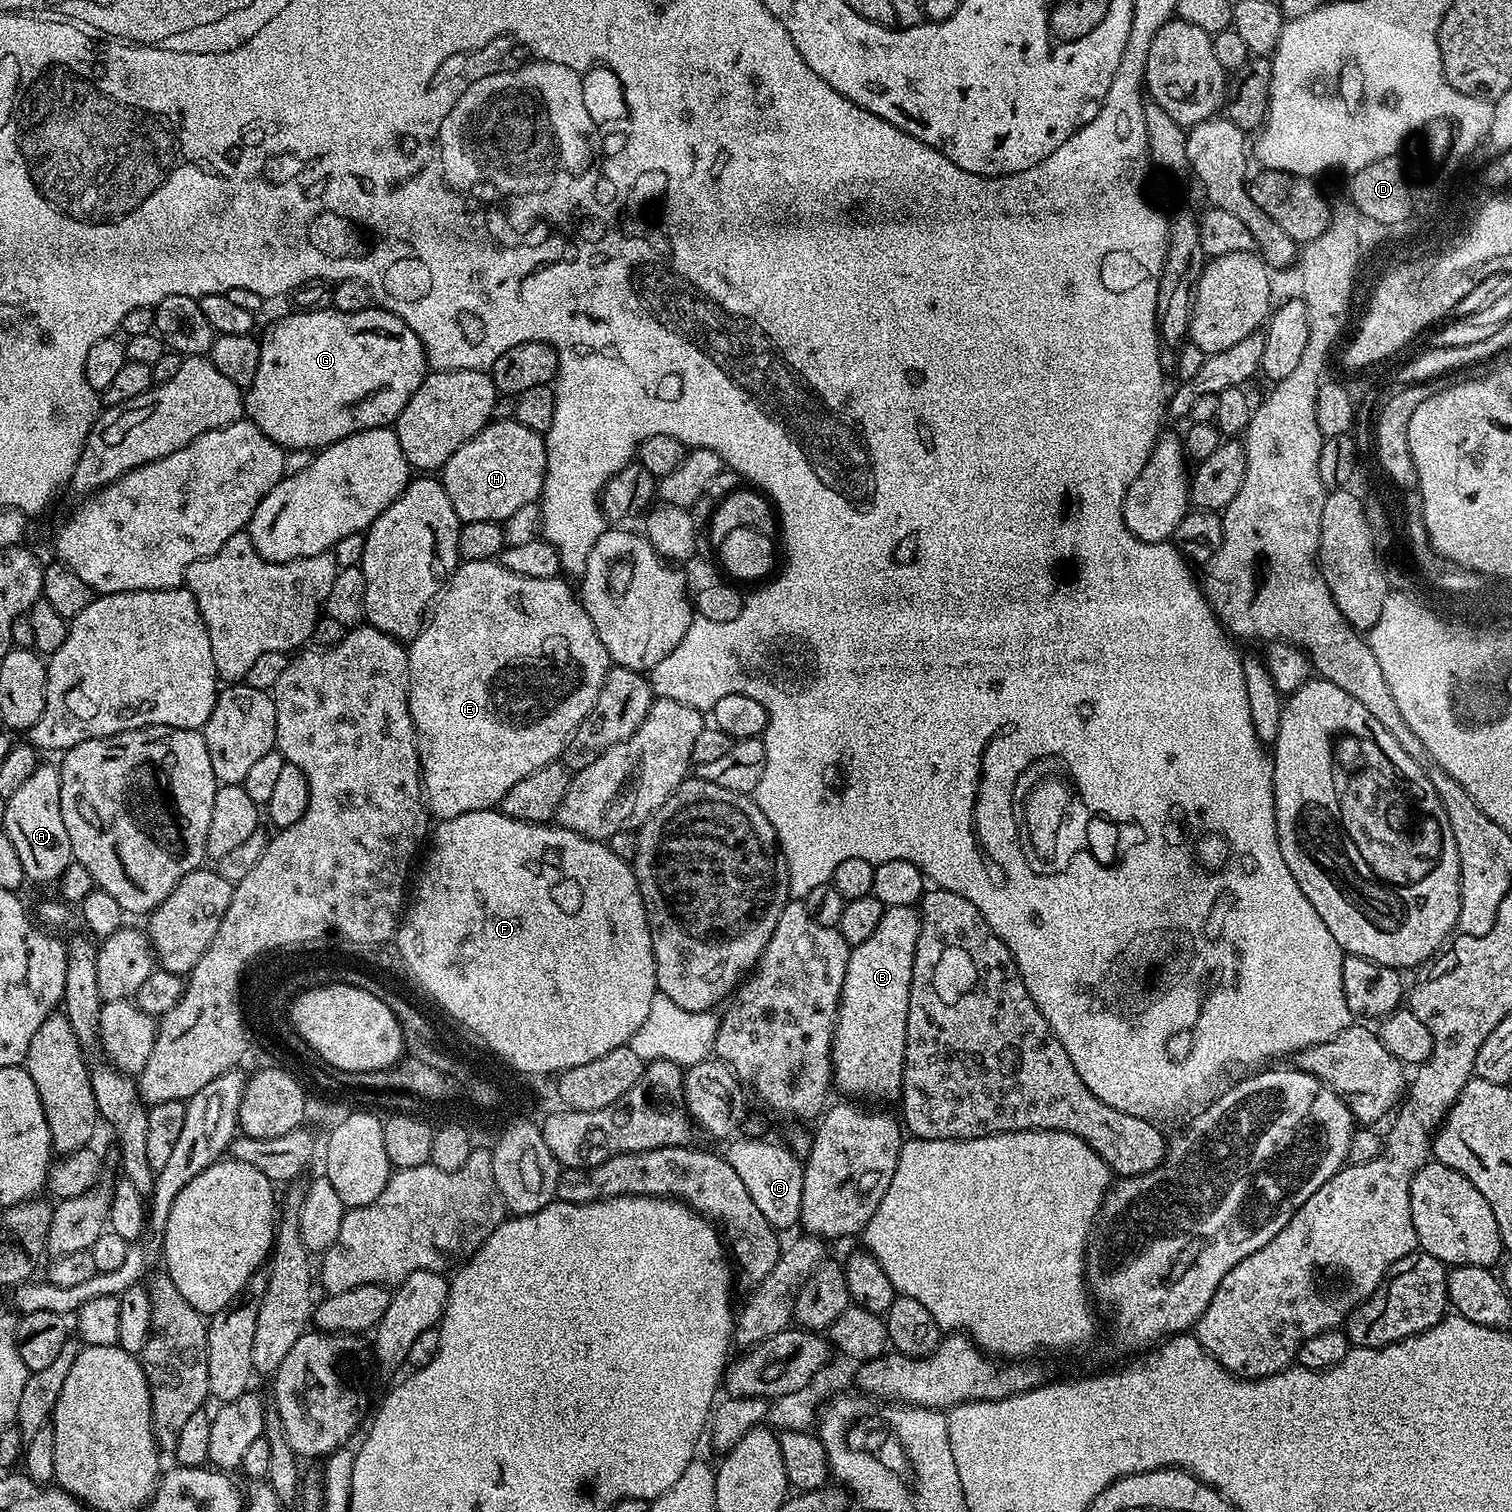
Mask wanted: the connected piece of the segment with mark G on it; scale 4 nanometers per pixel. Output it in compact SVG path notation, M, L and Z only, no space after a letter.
M379 306L358 314L342 314L332 308L317 312L292 310L289 313L259 337L258 374L254 374L254 382L244 392L247 419L258 426L266 438L285 450L328 448L350 434L395 425L406 402L410 402L414 390L422 386L430 371L418 334L414 334L402 318Z

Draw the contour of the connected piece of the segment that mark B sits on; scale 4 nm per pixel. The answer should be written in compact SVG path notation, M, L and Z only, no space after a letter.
M890 905L885 907L882 920L878 922L878 928L866 942L855 945L849 951L846 962L846 978L840 991L840 1003L836 1009L836 1027L832 1030L832 1079L835 1091L845 1092L845 1097L860 1098L856 1096L881 1096L884 1100L895 1101L900 1095L900 1083L904 1080L904 1051L906 1050L906 1018L908 1017L908 1007L910 1006L910 982L912 981L912 971L914 970L914 950L918 940L918 930L920 929L920 916L913 905Z

